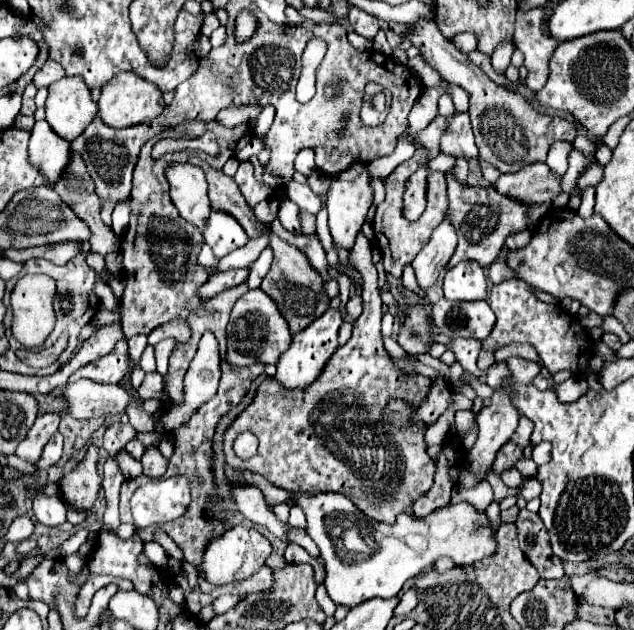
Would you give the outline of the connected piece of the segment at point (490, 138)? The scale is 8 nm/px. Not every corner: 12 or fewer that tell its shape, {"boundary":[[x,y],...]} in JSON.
{"boundary":[[436,22],[408,42],[470,96],[480,156],[502,174],[546,162],[576,126],[494,84]]}

